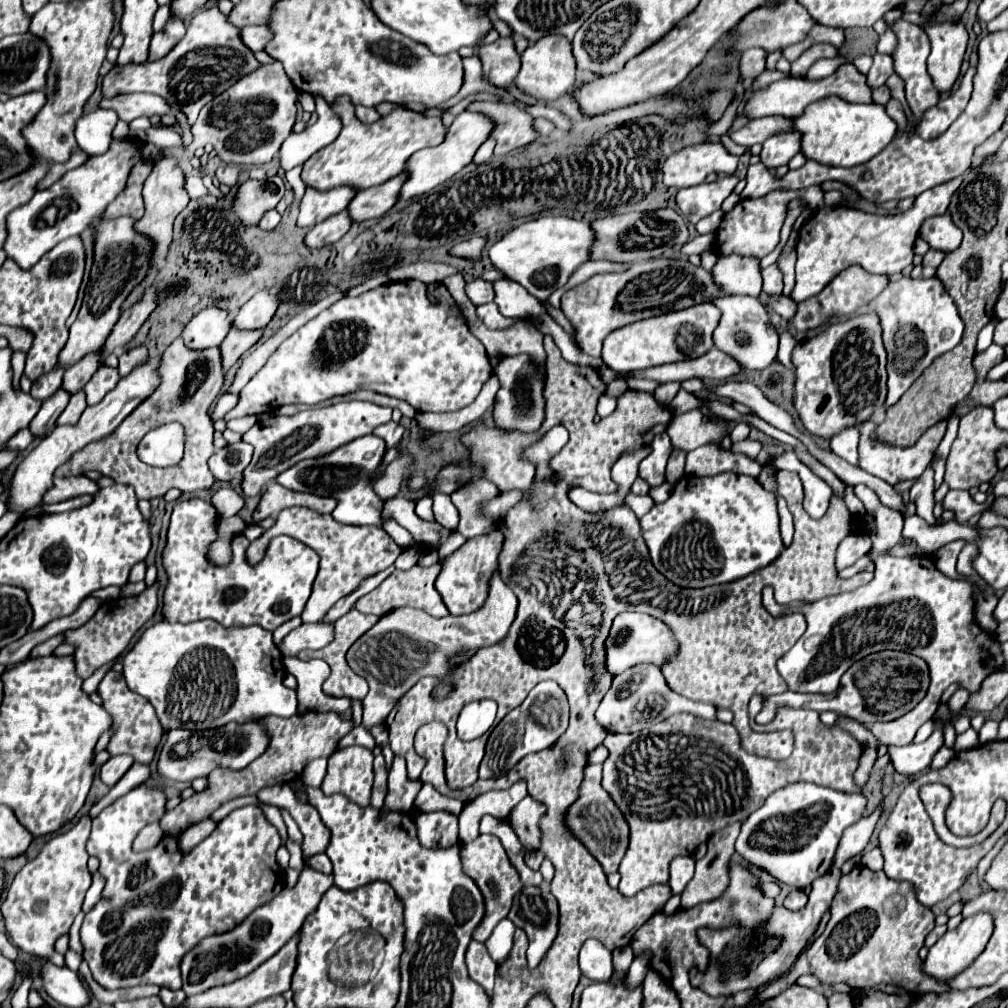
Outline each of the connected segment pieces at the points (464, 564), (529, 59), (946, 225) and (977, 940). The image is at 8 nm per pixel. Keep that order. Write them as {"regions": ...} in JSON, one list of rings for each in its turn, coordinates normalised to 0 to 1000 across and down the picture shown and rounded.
{"regions":[[[[496,527],[468,533],[452,549],[438,557],[438,566],[433,574],[433,584],[448,610],[462,610],[479,600],[484,590],[484,578],[488,568],[494,564],[494,549],[498,545],[498,537],[500,533]]],[[[544,35],[524,45],[522,51],[518,53],[518,68],[510,80],[514,88],[526,92],[532,98],[550,100],[556,94],[562,94],[571,82],[571,63],[569,63],[565,41],[560,39],[560,35]]],[[[937,211],[937,213],[929,213],[929,215],[919,217],[915,221],[915,225],[913,225],[913,235],[925,247],[942,251],[942,249],[946,249],[952,243],[954,229],[944,221],[942,211]]],[[[968,906],[964,910],[956,910],[948,922],[938,924],[938,928],[921,943],[921,949],[917,953],[917,963],[929,969],[931,973],[944,971],[952,963],[962,959],[962,955],[976,943],[978,936],[984,930],[984,924],[986,924],[986,910],[982,906]]]]}

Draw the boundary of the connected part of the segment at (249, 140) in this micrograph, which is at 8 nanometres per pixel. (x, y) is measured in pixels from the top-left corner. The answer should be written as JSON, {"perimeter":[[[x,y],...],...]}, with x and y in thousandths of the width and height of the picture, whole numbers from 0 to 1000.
{"perimeter":[[[272,61],[258,64],[250,74],[234,80],[226,90],[218,92],[210,102],[204,102],[190,124],[190,146],[210,142],[222,162],[232,164],[262,164],[278,150],[294,120],[296,90],[284,76],[280,63]]]}

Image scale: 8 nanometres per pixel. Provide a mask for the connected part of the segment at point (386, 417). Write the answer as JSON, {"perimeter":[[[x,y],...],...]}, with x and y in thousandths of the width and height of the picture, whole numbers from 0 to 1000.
{"perimeter":[[[337,398],[325,404],[313,404],[306,408],[298,408],[290,414],[266,414],[256,418],[248,428],[240,432],[240,436],[252,441],[252,453],[242,467],[240,487],[242,491],[256,491],[274,471],[284,467],[306,453],[323,451],[341,439],[347,439],[359,432],[371,428],[371,424],[387,418],[389,404],[379,404],[367,398]]]}

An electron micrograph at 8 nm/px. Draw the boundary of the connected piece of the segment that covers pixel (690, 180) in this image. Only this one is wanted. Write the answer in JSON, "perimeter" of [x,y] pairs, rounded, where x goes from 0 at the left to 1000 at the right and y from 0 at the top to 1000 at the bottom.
{"perimeter":[[[716,142],[685,144],[663,156],[659,162],[659,182],[677,188],[698,182],[704,172],[726,174],[732,166],[730,158]]]}

